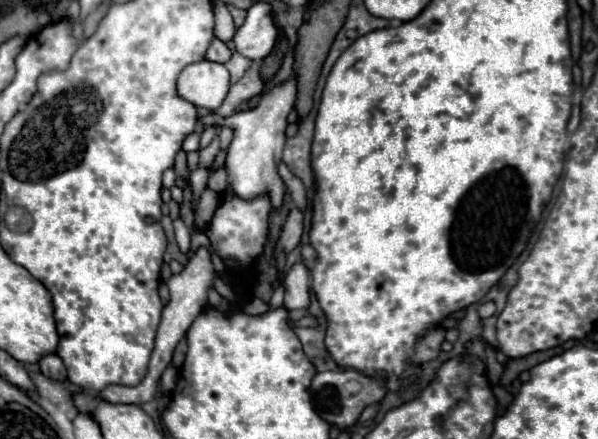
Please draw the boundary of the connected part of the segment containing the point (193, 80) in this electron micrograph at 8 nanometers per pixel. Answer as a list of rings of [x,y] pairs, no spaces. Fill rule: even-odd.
[[[198,61],[178,77],[178,95],[200,109],[216,111],[230,89],[230,73],[222,63]]]

